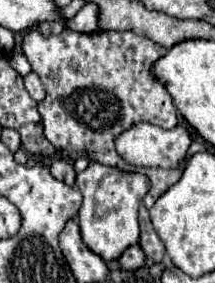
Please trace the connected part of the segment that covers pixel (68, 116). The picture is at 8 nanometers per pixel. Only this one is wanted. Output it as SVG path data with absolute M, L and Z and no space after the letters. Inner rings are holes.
M33 27L25 33L23 53L47 91L47 97L39 103L39 113L45 123L45 137L61 157L69 161L87 157L89 161L117 167L121 171L145 173L151 179L151 189L139 209L139 245L153 263L161 263L165 247L155 233L147 211L173 183L179 181L181 171L135 167L127 163L115 151L115 137L139 121L153 123L163 129L173 129L178 124L177 109L171 95L151 73L153 63L161 59L167 49L147 37L135 35L133 31L97 31L91 35L63 31L59 35L43 37L39 29Z

